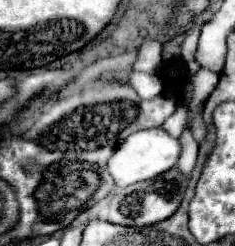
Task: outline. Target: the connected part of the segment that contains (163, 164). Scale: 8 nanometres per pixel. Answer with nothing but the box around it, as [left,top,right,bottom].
[109,128,181,188]

